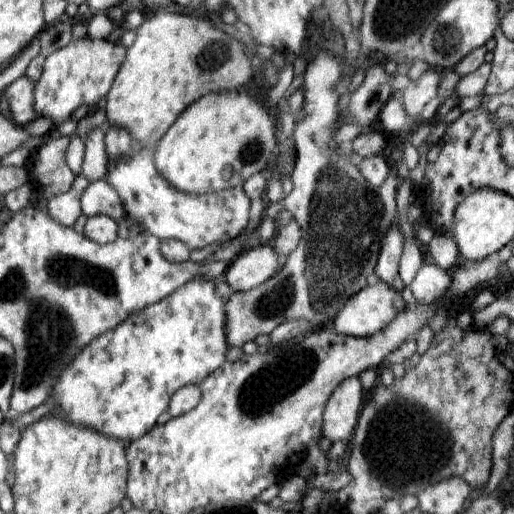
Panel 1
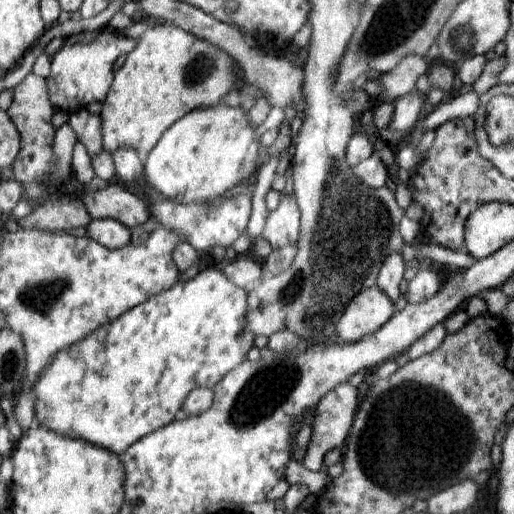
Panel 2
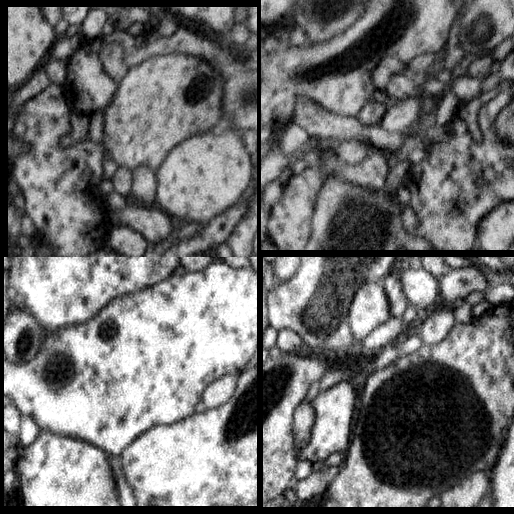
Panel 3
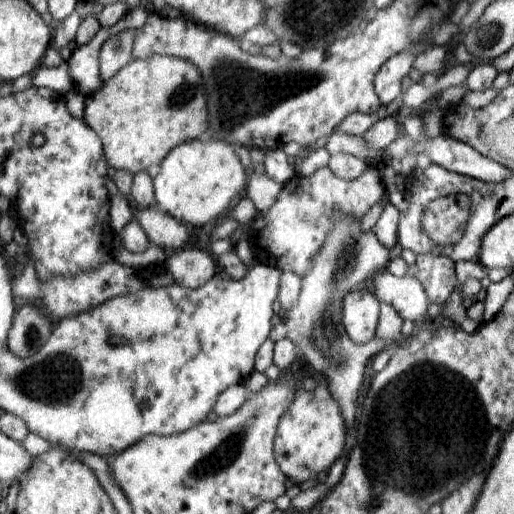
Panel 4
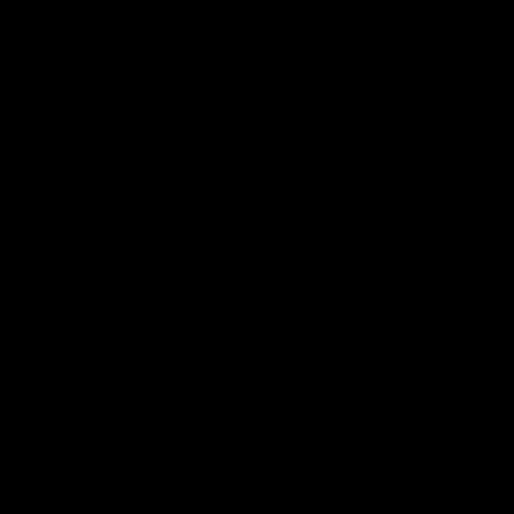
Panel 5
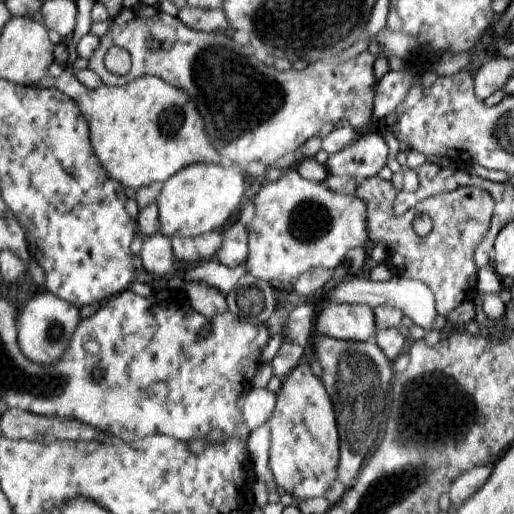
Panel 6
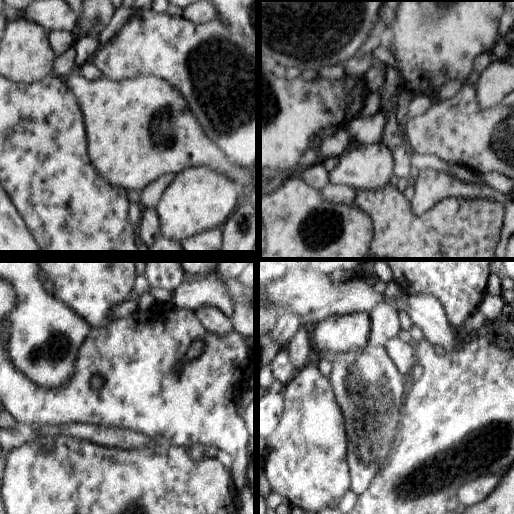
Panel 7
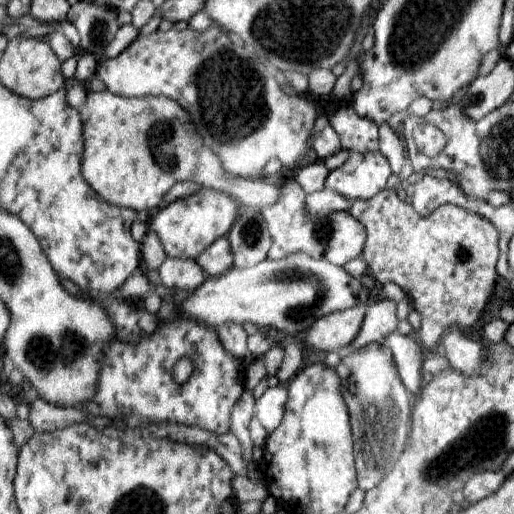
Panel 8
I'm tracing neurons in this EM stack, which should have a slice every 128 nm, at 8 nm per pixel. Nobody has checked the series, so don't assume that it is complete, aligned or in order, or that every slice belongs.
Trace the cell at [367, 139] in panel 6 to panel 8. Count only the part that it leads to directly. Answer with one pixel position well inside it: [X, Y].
[366, 174]

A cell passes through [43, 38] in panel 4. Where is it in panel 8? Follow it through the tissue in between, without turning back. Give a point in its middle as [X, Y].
[30, 68]

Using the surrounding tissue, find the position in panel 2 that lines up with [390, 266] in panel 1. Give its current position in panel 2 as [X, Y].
[390, 266]

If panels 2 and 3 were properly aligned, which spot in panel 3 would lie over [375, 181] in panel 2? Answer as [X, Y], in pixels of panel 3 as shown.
[379, 174]

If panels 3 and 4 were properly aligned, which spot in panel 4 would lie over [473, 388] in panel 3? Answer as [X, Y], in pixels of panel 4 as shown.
[468, 395]

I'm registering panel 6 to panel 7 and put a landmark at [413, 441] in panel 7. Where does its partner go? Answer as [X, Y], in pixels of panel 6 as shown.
[411, 436]

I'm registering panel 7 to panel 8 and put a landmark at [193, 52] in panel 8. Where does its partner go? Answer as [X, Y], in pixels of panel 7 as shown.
[191, 44]

